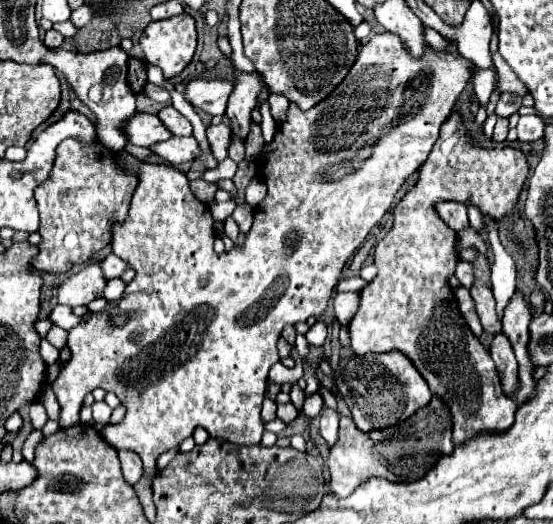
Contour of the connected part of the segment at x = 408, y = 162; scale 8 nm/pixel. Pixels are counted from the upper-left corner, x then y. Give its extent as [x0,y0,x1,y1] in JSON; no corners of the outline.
[51,33,473,475]

